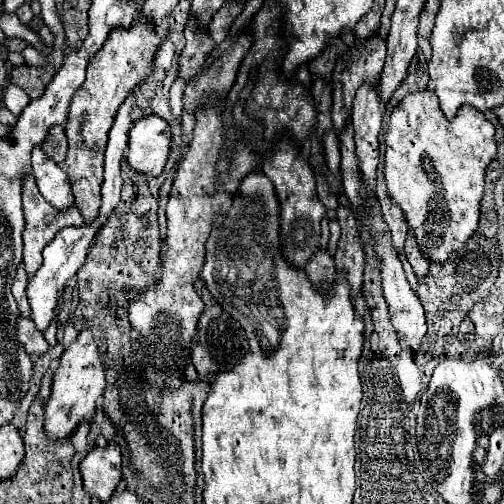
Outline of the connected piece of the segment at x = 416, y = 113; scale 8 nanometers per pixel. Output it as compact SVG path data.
M418 91L406 95L390 115L390 129L386 133L386 167L384 177L388 195L408 217L408 225L424 249L424 259L430 263L444 263L448 255L458 251L476 231L480 219L480 201L484 195L486 167L496 155L494 125L470 105L462 105L454 121L446 121L432 91Z

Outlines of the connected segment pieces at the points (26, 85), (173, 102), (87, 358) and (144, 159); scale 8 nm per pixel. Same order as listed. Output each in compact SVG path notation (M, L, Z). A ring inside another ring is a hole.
M22 65L22 67L14 67L10 73L10 83L22 87L32 99L38 99L44 93L44 87L52 81L54 77L54 69L38 69L38 67L30 67L30 65Z
M176 79L170 87L170 111L172 115L180 121L180 115L182 115L182 95L184 95L184 87L186 83L182 79Z
M82 331L76 341L62 353L60 365L52 377L52 393L46 401L46 423L44 429L50 439L68 437L82 421L92 421L96 399L104 393L106 387L106 373L100 361L98 345L90 331Z
M146 115L130 129L128 165L136 173L160 175L170 153L170 127L158 115Z

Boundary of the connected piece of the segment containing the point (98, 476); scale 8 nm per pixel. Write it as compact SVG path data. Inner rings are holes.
M108 443L106 449L92 449L80 463L80 473L82 473L82 481L84 481L84 491L96 499L96 501L108 501L114 493L114 489L118 487L120 479L122 479L122 455L120 455L120 447L116 443Z

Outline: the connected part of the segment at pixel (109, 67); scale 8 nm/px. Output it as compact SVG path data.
M136 19L130 29L116 29L106 39L104 47L90 59L86 81L74 93L68 121L64 125L68 137L66 173L74 193L74 203L80 209L84 223L92 223L100 211L100 183L104 169L104 147L108 131L114 123L114 115L122 101L132 93L152 71L152 55L160 47L162 39L156 35L154 27L144 19Z

